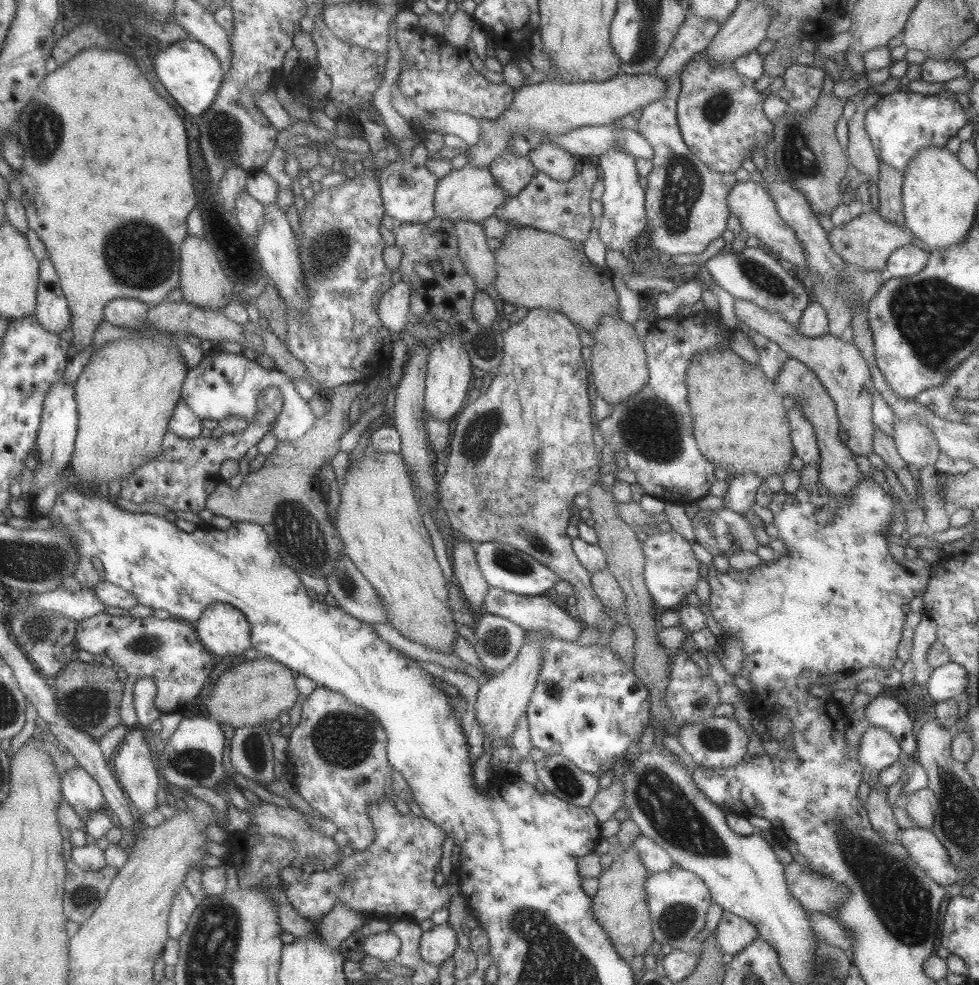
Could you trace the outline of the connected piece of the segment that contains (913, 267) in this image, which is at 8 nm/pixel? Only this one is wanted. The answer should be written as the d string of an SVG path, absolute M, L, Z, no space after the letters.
M913 244L897 248L887 258L884 273L890 278L913 276L923 270L929 258L929 251L925 251Z

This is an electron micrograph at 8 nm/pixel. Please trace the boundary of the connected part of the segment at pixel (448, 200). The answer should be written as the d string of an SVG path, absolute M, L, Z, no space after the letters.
M467 164L438 178L432 197L433 214L439 220L469 220L480 224L493 215L495 208L505 199L509 199L504 190L494 183L488 168L475 168Z

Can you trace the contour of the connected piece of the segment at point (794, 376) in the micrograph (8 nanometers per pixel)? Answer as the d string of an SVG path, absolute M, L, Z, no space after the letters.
M788 357L784 364L782 364L782 370L777 372L777 377L773 381L777 386L777 392L782 397L791 397L813 427L816 434L816 443L820 450L818 482L824 485L829 496L850 494L852 488L860 479L860 470L853 461L852 452L839 442L837 431L840 424L838 423L834 402L823 387L821 387L819 379L815 377L815 372L807 368L800 360Z

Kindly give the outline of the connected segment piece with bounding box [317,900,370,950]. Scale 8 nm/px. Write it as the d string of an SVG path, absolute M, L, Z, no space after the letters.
M335 900L331 910L320 919L317 928L325 945L337 950L339 942L343 942L351 932L369 921L367 915L351 911L340 900Z

